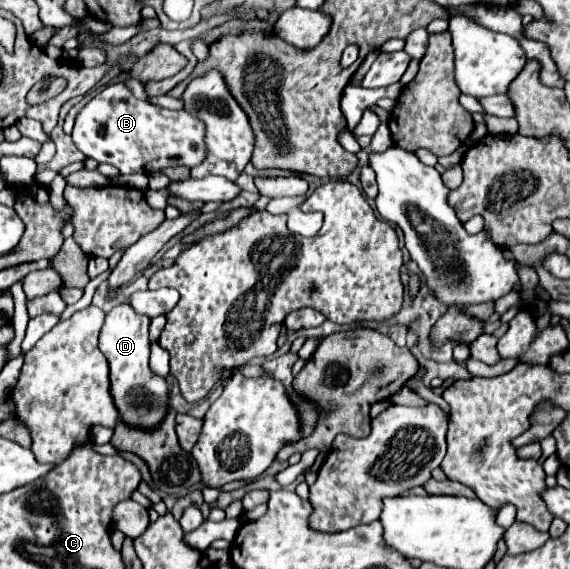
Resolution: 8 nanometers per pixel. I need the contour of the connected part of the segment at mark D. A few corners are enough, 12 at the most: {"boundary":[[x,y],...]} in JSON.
{"boundary":[[106,315],[100,351],[120,421],[156,429],[170,407],[150,361],[148,317]]}

